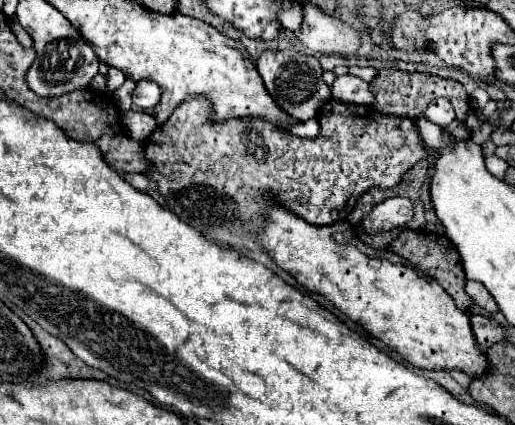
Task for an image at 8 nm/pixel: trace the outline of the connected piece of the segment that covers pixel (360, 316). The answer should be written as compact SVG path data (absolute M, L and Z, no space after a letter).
M270 203L264 233L258 233L260 247L280 269L288 271L308 291L324 295L344 315L360 323L370 335L382 339L414 367L458 369L466 375L484 373L484 357L480 357L470 317L456 309L448 293L410 265L378 259L352 245L352 241L360 239L348 221L316 227L278 203Z

